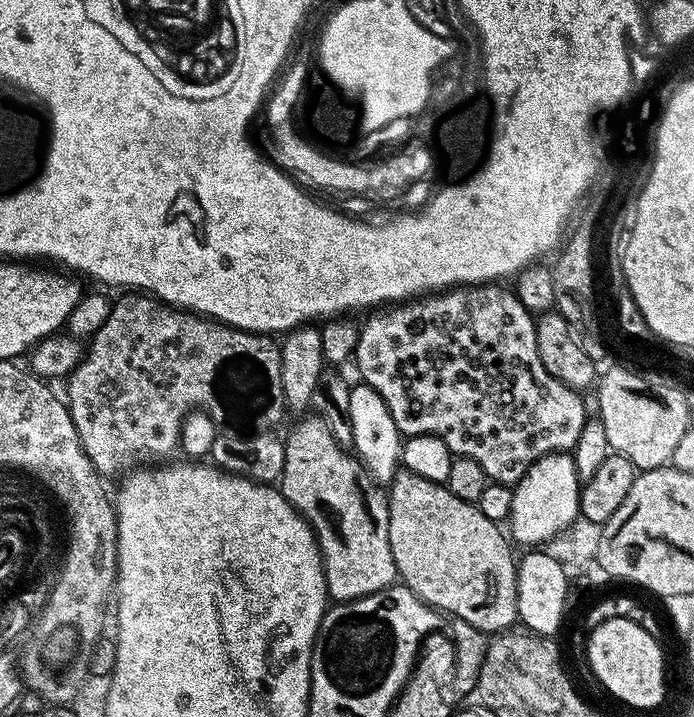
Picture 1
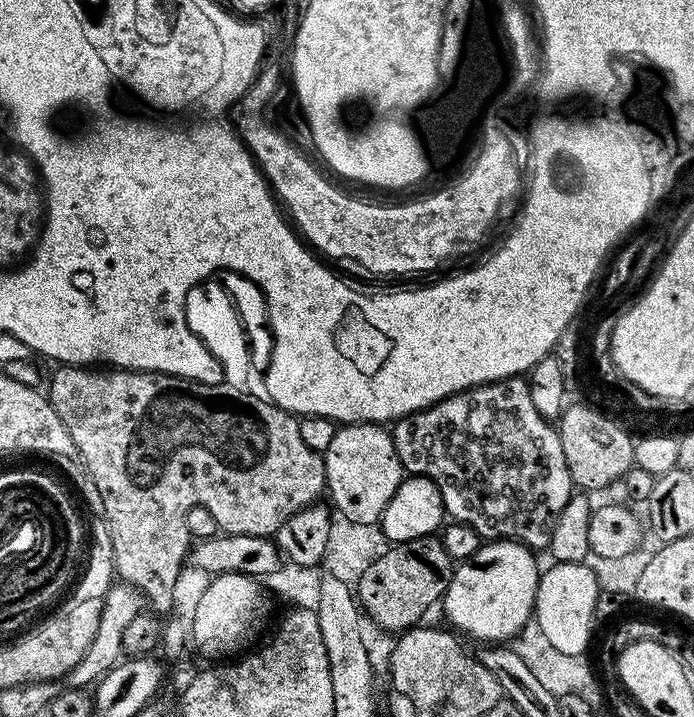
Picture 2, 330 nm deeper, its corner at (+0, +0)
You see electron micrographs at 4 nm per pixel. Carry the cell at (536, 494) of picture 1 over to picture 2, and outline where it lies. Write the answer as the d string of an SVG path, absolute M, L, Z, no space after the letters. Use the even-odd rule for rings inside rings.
M494 540L481 543L480 549L468 560L459 561L452 573L449 588L444 592L442 607L447 623L465 637L473 636L477 642L508 642L511 636L519 637L523 626L533 619L536 591L540 585L542 568L536 565L533 549L519 540Z

